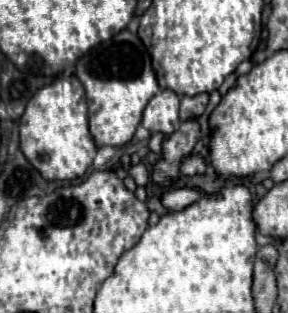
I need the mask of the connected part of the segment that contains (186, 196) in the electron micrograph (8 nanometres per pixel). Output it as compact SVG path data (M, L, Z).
M180 188L180 190L166 192L162 196L162 206L166 210L184 210L192 202L196 202L198 198L200 198L200 190L196 190L196 188Z

